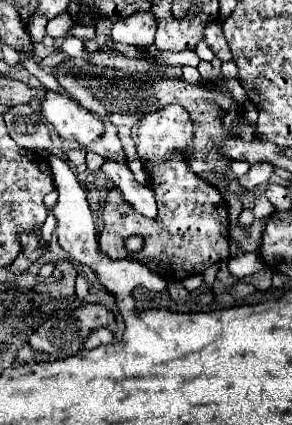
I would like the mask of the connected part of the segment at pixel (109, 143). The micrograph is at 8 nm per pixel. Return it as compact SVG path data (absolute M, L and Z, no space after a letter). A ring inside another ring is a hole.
M109 123L105 127L105 135L101 135L99 139L94 141L88 148L89 151L105 157L105 159L113 159L113 161L119 161L119 163L127 163L127 157L125 157L125 151L123 151L123 145L117 137L117 129Z

